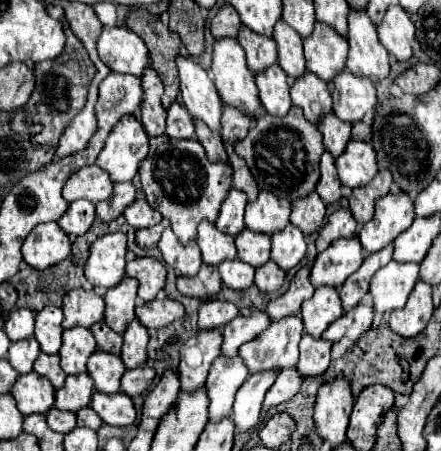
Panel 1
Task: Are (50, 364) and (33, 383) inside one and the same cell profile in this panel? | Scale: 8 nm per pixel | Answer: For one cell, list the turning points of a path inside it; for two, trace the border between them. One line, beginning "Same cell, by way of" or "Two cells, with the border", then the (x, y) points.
Two cells, with the border (33, 371), (48, 378), (48, 381), (51, 381), (56, 391)

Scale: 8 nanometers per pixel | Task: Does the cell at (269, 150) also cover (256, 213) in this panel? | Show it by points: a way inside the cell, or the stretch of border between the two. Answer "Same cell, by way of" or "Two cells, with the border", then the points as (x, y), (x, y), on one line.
Two cells, with the border (260, 191), (265, 191), (274, 194), (277, 198), (287, 199), (288, 201), (290, 201), (290, 203), (292, 203)

